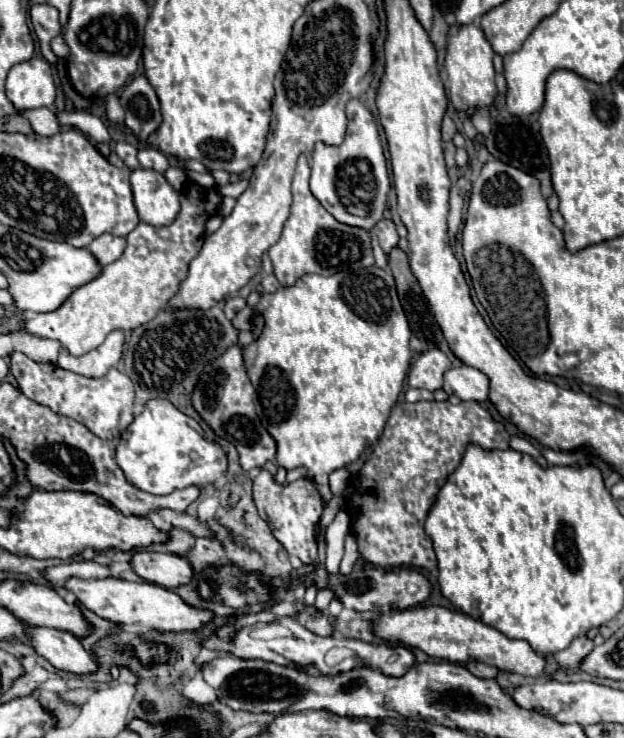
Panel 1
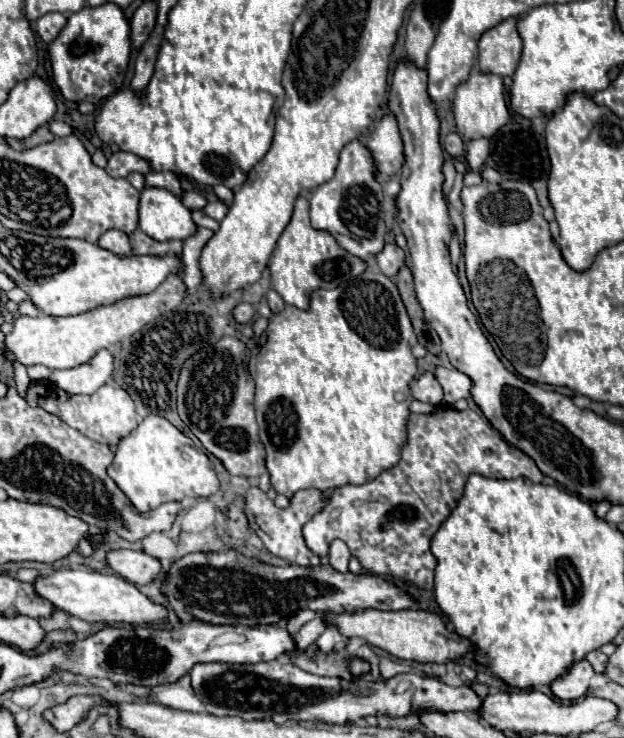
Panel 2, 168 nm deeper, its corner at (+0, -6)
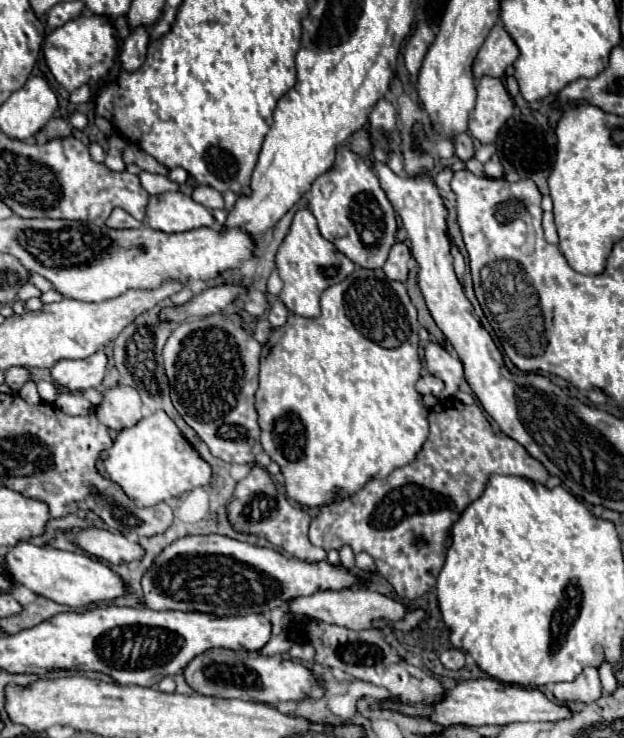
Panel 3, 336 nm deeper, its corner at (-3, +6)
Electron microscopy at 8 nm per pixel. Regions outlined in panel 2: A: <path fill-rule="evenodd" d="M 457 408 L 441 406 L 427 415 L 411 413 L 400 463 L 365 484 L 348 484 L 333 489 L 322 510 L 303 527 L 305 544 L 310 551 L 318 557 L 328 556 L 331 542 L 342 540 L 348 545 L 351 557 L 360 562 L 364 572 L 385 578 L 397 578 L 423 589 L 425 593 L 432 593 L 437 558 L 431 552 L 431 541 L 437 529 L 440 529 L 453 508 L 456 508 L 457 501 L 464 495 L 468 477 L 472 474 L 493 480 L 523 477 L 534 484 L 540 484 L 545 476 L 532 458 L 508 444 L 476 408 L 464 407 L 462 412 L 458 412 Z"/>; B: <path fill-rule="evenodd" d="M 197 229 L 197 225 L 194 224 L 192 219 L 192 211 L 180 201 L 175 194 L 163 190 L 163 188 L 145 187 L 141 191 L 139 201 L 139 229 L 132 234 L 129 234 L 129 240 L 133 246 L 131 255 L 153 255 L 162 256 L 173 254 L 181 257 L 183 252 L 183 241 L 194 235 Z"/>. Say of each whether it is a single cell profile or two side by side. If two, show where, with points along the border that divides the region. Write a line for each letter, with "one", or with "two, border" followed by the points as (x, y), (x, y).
A: one
B: two, border (138, 229), (141, 229), (158, 241), (171, 239), (180, 239), (182, 241)

